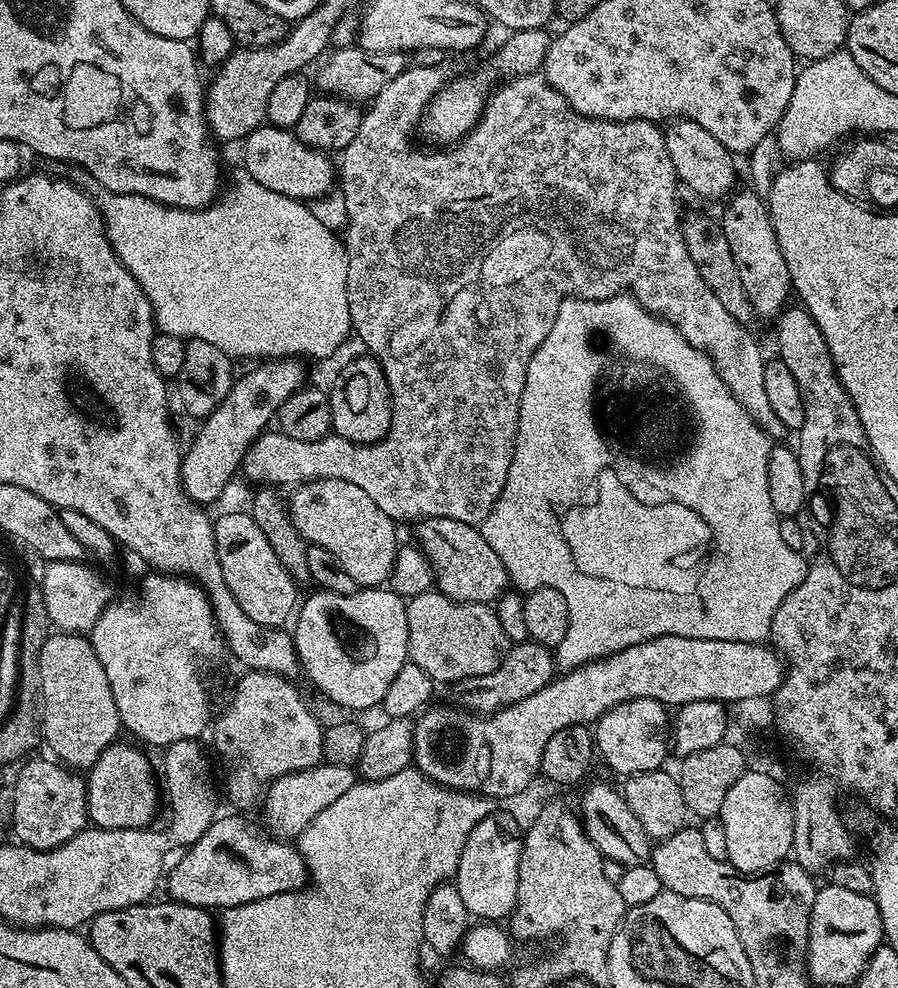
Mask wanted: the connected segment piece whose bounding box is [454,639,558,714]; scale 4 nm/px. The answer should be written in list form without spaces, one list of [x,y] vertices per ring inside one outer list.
[[[529,639],[516,642],[509,647],[498,670],[490,670],[490,674],[482,674],[478,678],[457,680],[454,685],[455,703],[465,712],[477,714],[500,712],[514,702],[522,702],[522,698],[530,698],[530,694],[538,694],[538,690],[549,684],[557,672],[558,665],[553,649],[544,644],[535,644]]]

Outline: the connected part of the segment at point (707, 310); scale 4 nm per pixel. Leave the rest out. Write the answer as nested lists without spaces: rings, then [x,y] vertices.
[[[405,68],[402,74],[398,74],[398,78],[394,78],[394,82],[390,82],[390,86],[386,86],[386,90],[379,92],[370,101],[367,105],[368,112],[366,108],[361,115],[354,142],[350,142],[350,146],[346,146],[338,156],[338,192],[344,197],[348,215],[343,242],[348,250],[346,298],[350,310],[350,328],[351,331],[356,331],[357,338],[368,347],[365,349],[375,356],[376,361],[382,366],[388,391],[392,393],[392,428],[388,435],[376,444],[349,444],[335,434],[323,436],[314,442],[302,442],[302,438],[290,438],[279,430],[265,430],[244,455],[243,475],[257,480],[255,483],[260,486],[299,486],[308,484],[311,480],[338,478],[342,482],[354,482],[354,486],[360,487],[365,494],[370,494],[371,500],[379,509],[384,510],[395,522],[416,522],[421,518],[454,518],[454,522],[479,526],[484,523],[486,514],[490,514],[494,502],[498,502],[506,486],[518,438],[526,370],[532,352],[538,350],[542,342],[546,342],[554,309],[560,301],[569,298],[605,300],[623,296],[627,292],[650,315],[659,316],[677,328],[682,338],[690,342],[690,346],[705,352],[720,376],[721,385],[744,407],[753,422],[773,441],[783,441],[780,439],[788,436],[790,430],[782,426],[782,422],[778,422],[770,402],[766,402],[766,386],[762,386],[766,356],[760,353],[759,342],[747,332],[748,328],[743,323],[731,317],[729,311],[718,302],[718,298],[699,276],[698,267],[694,266],[690,254],[687,253],[686,242],[683,241],[681,232],[682,216],[676,213],[678,181],[674,162],[670,162],[670,154],[666,151],[663,131],[650,120],[595,120],[578,114],[566,102],[566,98],[562,98],[562,94],[558,94],[548,85],[543,75],[533,74],[518,76],[501,83],[504,85],[487,97],[484,112],[476,127],[459,144],[447,150],[437,151],[440,152],[437,156],[431,156],[430,153],[412,145],[412,131],[415,128],[417,131],[428,103],[442,87],[440,74],[440,68]]]

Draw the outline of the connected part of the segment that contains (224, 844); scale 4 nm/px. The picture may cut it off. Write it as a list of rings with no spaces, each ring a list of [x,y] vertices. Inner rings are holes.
[[[240,816],[217,818],[198,842],[188,845],[181,855],[185,856],[167,869],[166,888],[168,884],[168,892],[172,895],[169,897],[178,904],[227,910],[262,898],[301,891],[310,877],[299,847],[257,828]]]

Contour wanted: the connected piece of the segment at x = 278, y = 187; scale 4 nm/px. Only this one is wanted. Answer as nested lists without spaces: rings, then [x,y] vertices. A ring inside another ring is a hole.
[[[261,126],[242,141],[244,148],[243,171],[254,178],[254,182],[262,182],[266,190],[274,190],[274,194],[282,194],[286,198],[294,198],[305,202],[315,202],[329,195],[334,188],[334,164],[327,155],[304,145],[295,131],[287,128]]]

